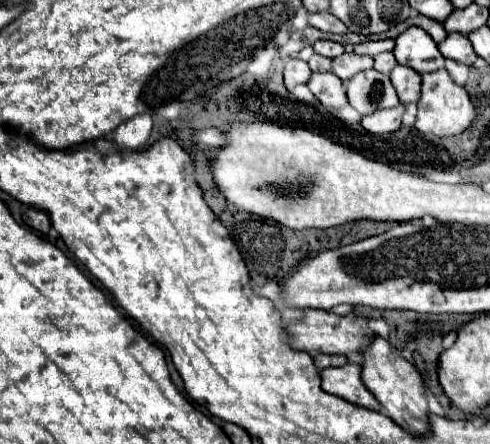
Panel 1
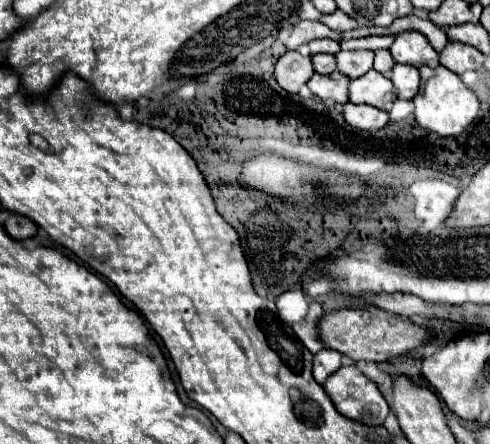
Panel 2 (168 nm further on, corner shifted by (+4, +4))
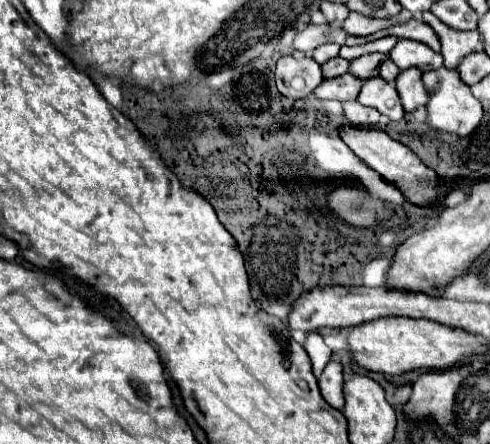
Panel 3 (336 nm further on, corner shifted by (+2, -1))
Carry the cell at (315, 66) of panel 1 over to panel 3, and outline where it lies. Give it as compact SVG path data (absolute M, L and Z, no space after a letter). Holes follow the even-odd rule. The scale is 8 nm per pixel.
M337 56L337 58L331 58L325 64L321 64L321 70L323 70L323 78L337 78L349 70L349 62Z

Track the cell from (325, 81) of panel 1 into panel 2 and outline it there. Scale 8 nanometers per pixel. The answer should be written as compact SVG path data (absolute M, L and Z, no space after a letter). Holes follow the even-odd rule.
M333 71L329 75L319 75L315 73L307 87L311 89L313 95L317 95L319 99L333 99L337 103L347 103L349 97L347 97L347 91L349 91L349 77L339 73L339 71Z

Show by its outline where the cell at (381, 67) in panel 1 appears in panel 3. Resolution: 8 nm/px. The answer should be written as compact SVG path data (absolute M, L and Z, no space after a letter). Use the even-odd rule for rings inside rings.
M387 58L387 60L379 66L379 76L381 76L383 80L387 80L387 82L395 82L397 74L399 74L399 68L395 66L395 62L393 62L391 58Z

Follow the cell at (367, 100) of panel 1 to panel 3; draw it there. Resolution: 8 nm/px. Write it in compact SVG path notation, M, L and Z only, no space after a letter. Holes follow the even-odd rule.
M375 76L375 78L369 78L363 82L363 88L359 92L359 98L357 98L363 106L371 106L371 108L377 108L381 114L385 116L391 116L393 120L399 120L401 116L393 116L393 110L401 108L399 104L399 94L395 90L393 84L385 82L383 78Z

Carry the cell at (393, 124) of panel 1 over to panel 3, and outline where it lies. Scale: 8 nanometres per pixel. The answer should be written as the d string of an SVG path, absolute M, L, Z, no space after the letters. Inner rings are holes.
M345 102L343 108L345 108L345 118L349 120L349 124L359 126L359 128L375 126L381 116L375 108L365 108L359 102Z

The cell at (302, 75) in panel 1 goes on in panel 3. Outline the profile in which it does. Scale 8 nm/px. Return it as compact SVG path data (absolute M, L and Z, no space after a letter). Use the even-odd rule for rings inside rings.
M295 56L279 58L275 78L277 78L279 92L291 100L305 98L323 80L321 66L313 58L307 58L307 56L305 58L295 58Z

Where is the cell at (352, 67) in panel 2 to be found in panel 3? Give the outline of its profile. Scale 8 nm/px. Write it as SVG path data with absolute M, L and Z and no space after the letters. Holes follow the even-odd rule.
M365 54L365 56L359 56L357 60L351 60L349 62L349 72L361 80L367 80L367 78L373 78L377 76L377 70L379 70L379 62L383 62L387 58L387 54Z

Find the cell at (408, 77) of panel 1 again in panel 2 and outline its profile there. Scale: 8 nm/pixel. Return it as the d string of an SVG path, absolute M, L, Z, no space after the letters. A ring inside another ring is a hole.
M395 65L391 69L391 81L397 89L399 99L413 99L419 91L419 69L413 65Z

